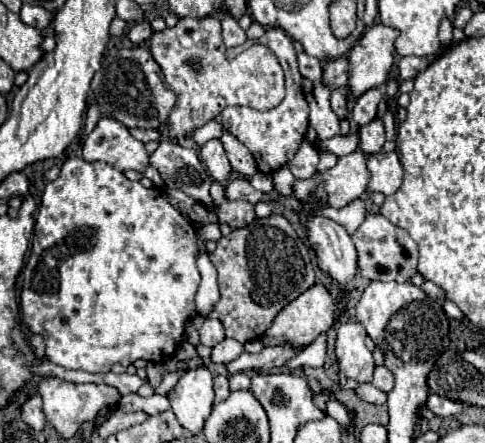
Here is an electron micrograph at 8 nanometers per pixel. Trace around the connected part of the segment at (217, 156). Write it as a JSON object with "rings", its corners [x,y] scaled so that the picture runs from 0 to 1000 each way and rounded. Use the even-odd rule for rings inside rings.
{"rings":[[[439,312],[427,325],[419,325],[410,334],[410,357],[431,379],[431,393],[439,397],[439,406],[447,406],[447,411],[468,406],[468,397],[476,388],[476,375],[472,375],[472,361],[468,361],[464,339],[460,339],[452,316]]]}

